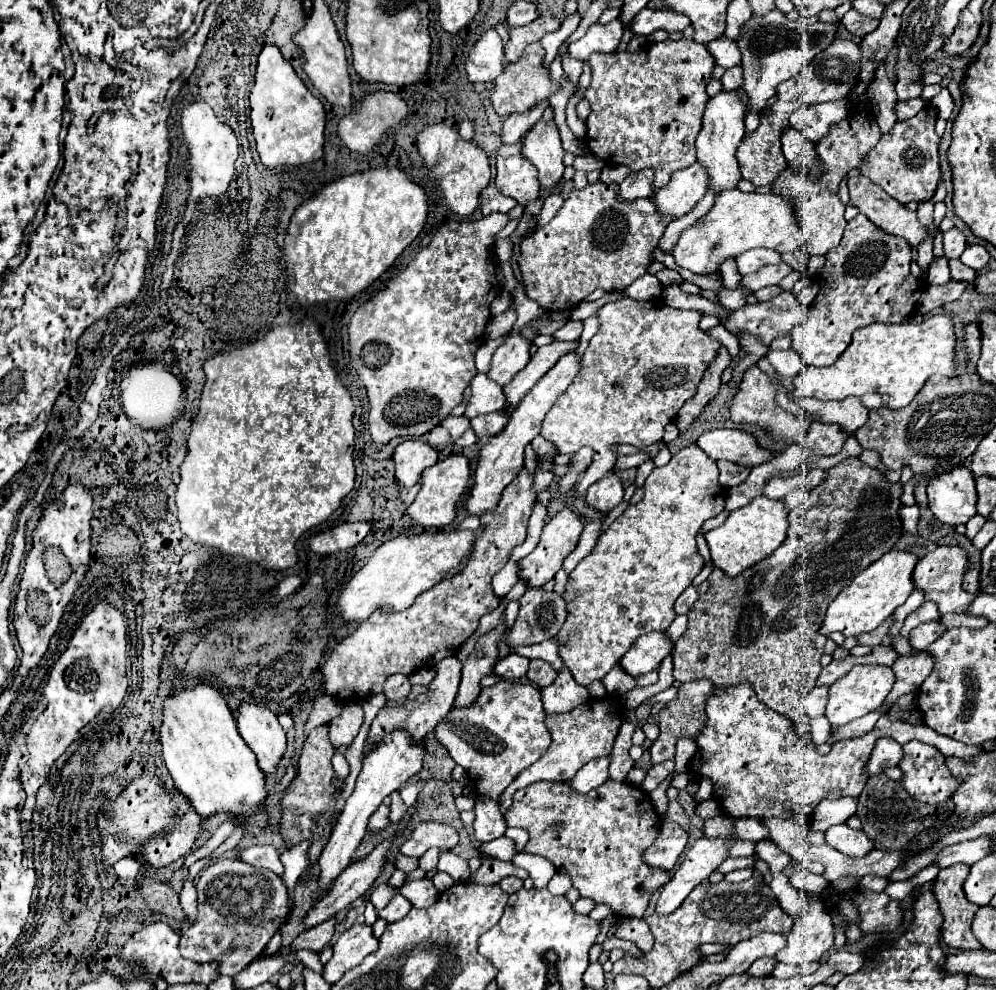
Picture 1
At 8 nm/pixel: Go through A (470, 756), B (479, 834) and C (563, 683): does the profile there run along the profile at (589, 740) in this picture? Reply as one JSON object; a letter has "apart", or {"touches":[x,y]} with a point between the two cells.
{"A":{"touches":[531,763]},"B":{"touches":[499,809]},"C":{"touches":[570,710]}}

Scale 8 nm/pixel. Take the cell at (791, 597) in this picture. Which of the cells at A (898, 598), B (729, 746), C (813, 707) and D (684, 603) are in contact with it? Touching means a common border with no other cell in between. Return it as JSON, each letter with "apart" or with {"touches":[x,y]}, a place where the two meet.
{"A":{"touches":[845,587]},"B":{"touches":[757,697]},"C":{"touches":[802,704]},"D":{"touches":[695,601]}}

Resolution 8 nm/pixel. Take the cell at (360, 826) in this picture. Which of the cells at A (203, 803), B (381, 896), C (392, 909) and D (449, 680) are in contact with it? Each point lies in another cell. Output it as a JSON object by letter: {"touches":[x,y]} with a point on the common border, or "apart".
{"A":"apart","B":"apart","C":"apart","D":{"touches":[393,731]}}

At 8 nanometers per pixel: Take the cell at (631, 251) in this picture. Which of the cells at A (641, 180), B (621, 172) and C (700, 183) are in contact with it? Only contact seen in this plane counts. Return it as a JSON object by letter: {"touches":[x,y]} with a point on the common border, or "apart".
{"A":{"touches":[633,199]},"B":{"touches":[609,182]},"C":{"touches":[660,210]}}

